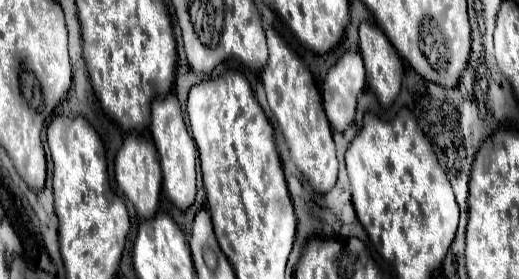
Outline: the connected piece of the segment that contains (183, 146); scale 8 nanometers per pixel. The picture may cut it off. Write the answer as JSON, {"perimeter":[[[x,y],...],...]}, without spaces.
{"perimeter":[[[175,94],[161,96],[151,106],[151,136],[159,152],[161,172],[163,172],[163,194],[179,208],[187,210],[195,202],[195,164],[197,164],[197,148],[193,138],[187,134],[183,114],[179,108],[179,100]]]}

